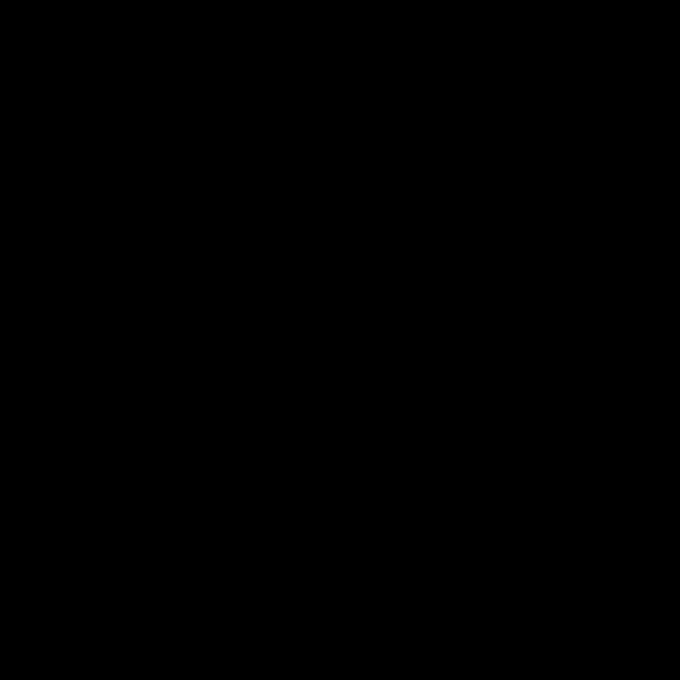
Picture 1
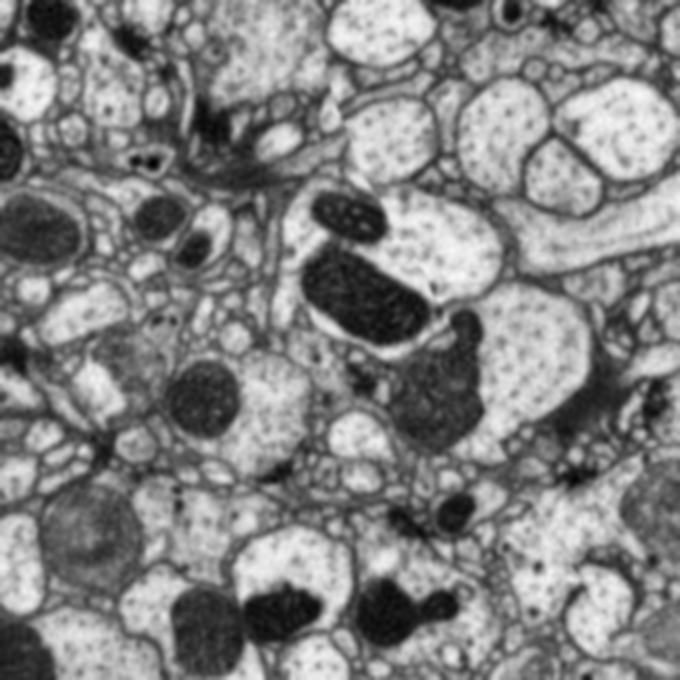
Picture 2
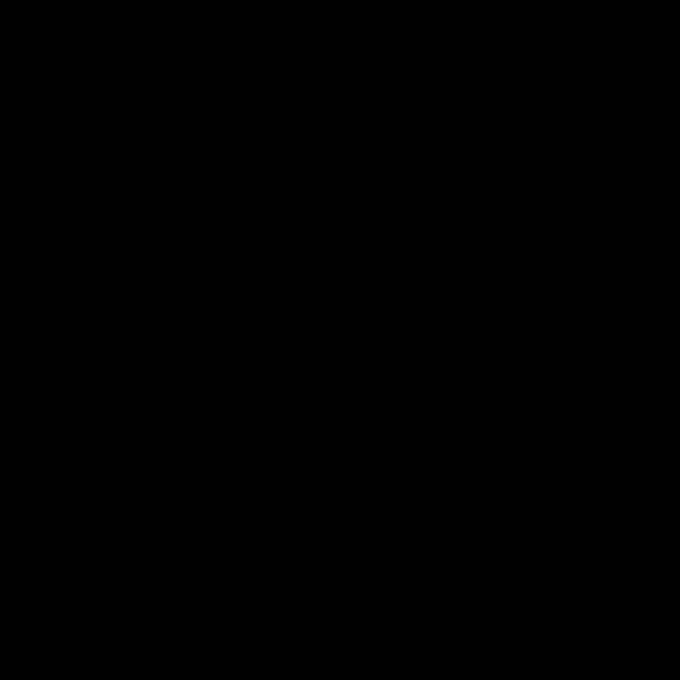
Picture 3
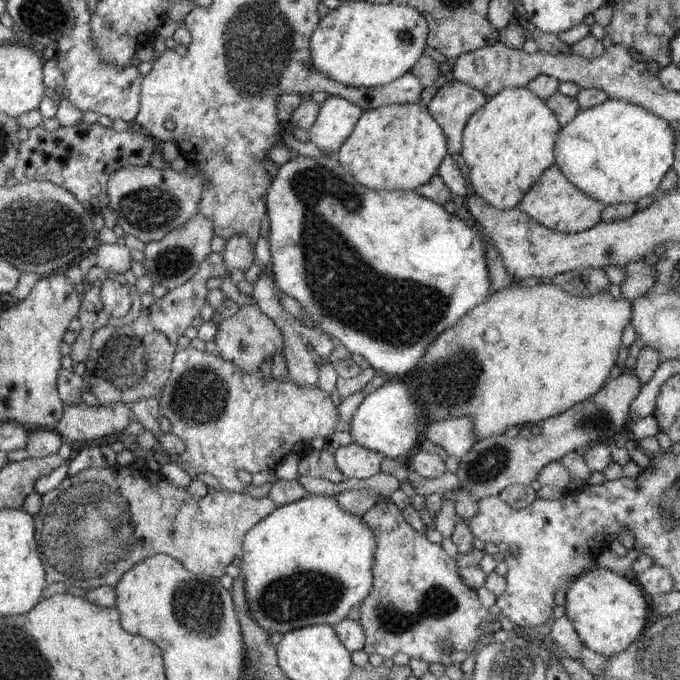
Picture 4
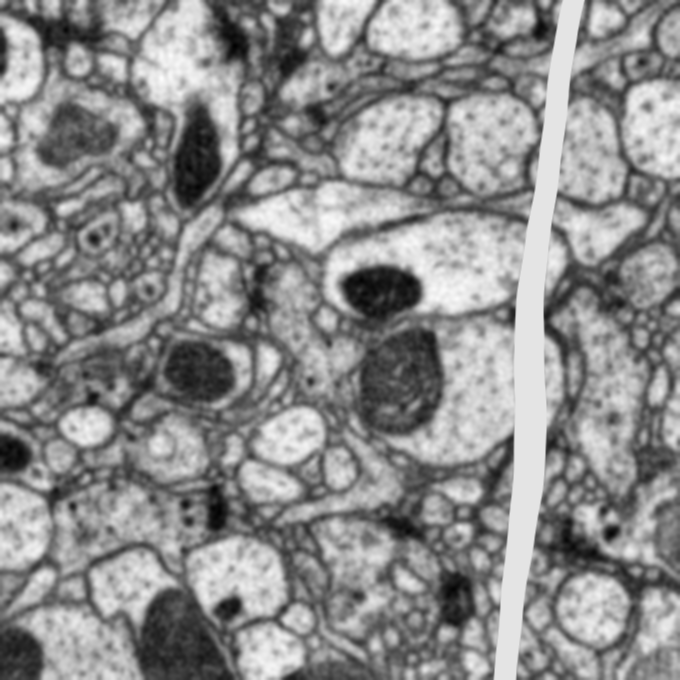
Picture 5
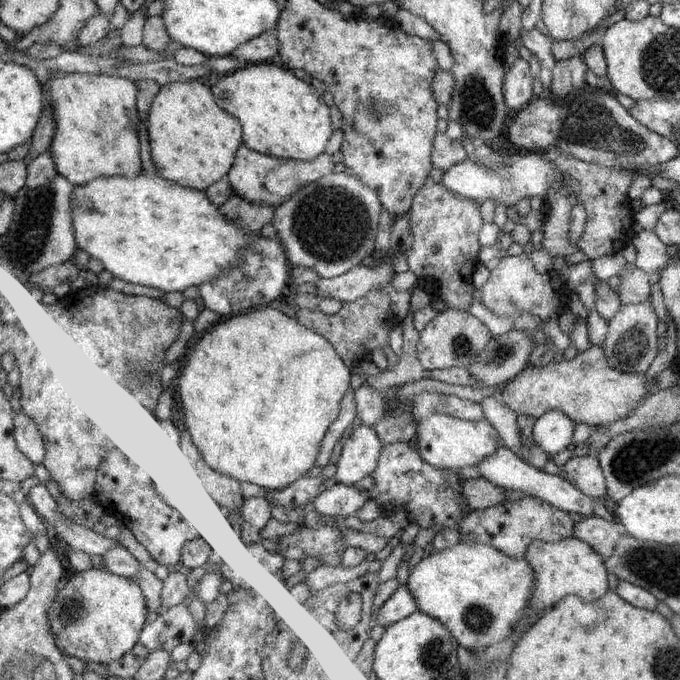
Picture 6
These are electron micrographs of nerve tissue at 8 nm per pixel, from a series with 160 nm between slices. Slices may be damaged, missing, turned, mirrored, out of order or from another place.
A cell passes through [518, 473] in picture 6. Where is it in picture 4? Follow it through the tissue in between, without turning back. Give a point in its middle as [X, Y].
[384, 272]

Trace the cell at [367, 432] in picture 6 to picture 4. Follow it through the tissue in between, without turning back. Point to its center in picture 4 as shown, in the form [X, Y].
[354, 462]

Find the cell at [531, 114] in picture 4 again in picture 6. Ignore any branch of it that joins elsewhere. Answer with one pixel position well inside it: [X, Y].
[192, 142]

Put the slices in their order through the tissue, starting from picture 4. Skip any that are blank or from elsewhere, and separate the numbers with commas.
4, 2, 5, 6

